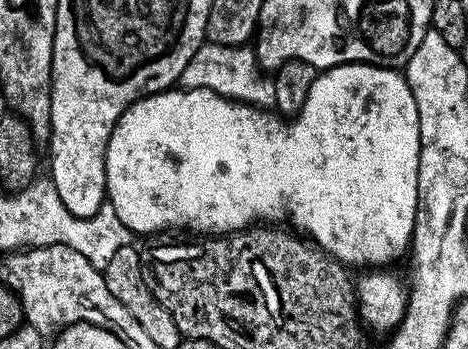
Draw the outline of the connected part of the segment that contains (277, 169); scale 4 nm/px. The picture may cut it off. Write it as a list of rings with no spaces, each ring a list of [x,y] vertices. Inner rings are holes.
[[[337,64],[335,68],[319,71],[308,98],[297,116],[287,123],[281,115],[262,106],[244,104],[217,96],[207,88],[175,87],[173,90],[143,96],[124,110],[116,122],[106,147],[106,199],[116,210],[120,222],[131,234],[158,232],[161,228],[191,228],[194,234],[229,234],[241,232],[255,222],[278,222],[287,212],[289,223],[299,233],[305,234],[329,256],[343,266],[367,264],[370,270],[390,266],[402,251],[411,247],[414,238],[414,219],[418,213],[418,163],[420,162],[420,126],[414,111],[414,95],[406,87],[405,75],[397,68],[381,68],[375,64]]]

